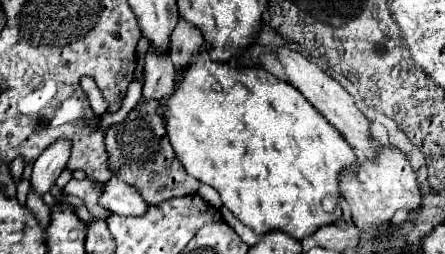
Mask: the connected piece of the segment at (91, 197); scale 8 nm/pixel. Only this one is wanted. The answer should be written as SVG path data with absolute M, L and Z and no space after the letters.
M70 179L70 183L64 187L64 193L80 197L80 199L84 201L84 205L88 207L88 211L90 211L94 217L106 220L106 217L111 213L109 210L103 209L98 205L98 195L100 195L100 191L96 191L96 187L94 187L94 183L92 183L90 179L84 179L84 181Z

